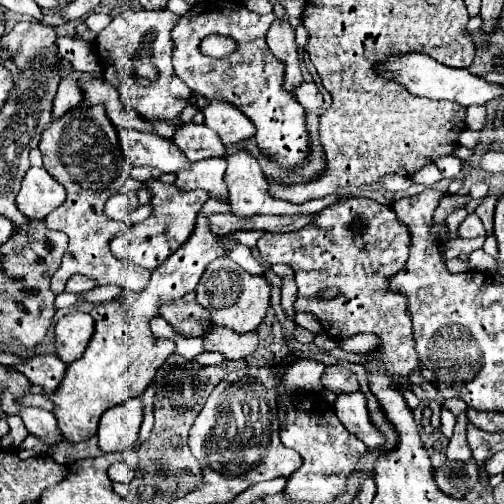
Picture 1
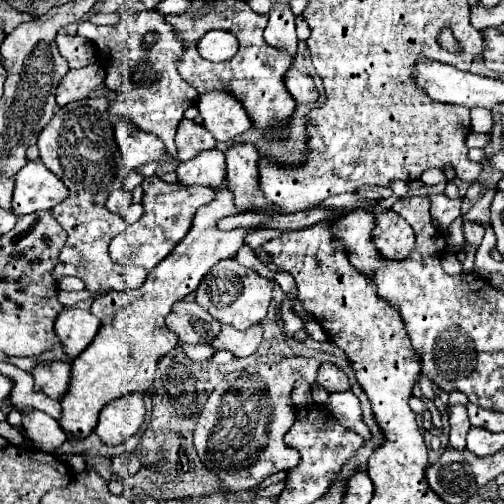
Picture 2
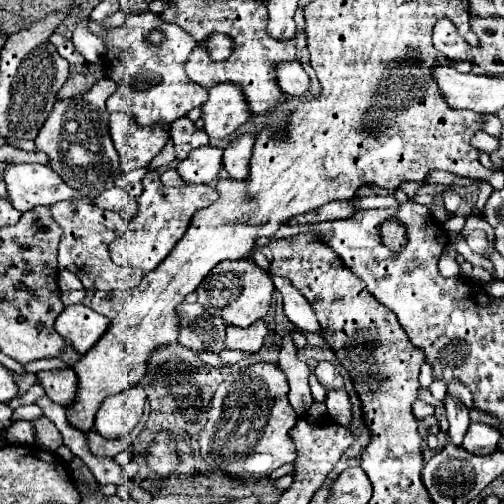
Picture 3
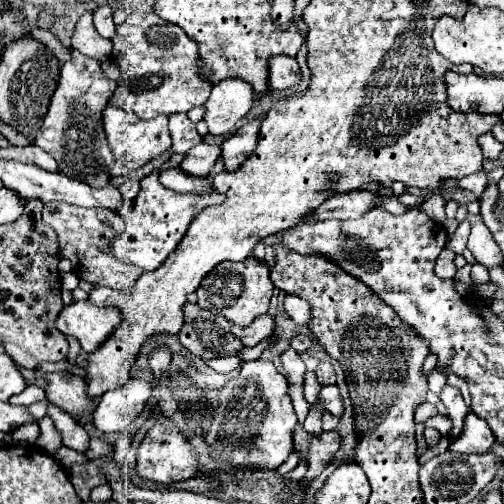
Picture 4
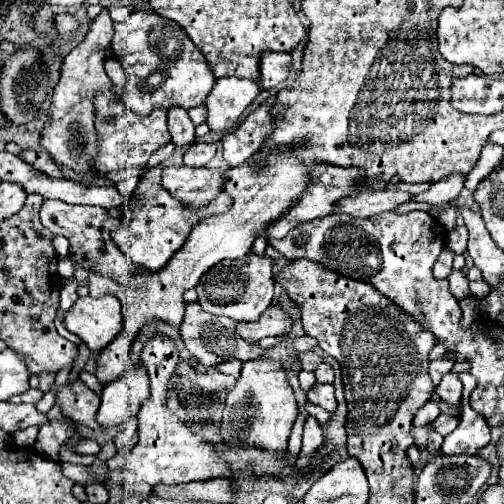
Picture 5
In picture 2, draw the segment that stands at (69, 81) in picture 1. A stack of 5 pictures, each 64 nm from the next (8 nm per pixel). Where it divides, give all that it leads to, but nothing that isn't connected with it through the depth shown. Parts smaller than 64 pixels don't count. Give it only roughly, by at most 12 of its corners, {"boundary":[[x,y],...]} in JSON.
{"boundary":[[104,68],[68,70],[56,90],[56,104],[88,98],[104,84]]}

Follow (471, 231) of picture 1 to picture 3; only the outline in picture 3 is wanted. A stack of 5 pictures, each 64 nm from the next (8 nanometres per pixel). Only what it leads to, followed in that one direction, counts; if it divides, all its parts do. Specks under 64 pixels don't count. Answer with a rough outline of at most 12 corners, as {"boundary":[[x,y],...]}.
{"boundary":[[472,230],[466,242],[476,254],[494,250],[484,230]]}

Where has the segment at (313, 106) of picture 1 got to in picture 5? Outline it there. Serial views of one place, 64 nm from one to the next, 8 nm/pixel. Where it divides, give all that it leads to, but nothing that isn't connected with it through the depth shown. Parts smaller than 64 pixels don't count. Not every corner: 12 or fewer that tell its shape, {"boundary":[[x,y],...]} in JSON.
{"boundary":[[264,52],[260,86],[282,84],[292,66],[284,52]]}

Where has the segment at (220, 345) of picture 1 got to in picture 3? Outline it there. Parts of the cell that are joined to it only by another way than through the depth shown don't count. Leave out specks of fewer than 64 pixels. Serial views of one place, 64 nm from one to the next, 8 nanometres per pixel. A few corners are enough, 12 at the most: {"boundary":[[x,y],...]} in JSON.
{"boundary":[[266,322],[248,328],[226,328],[226,348],[258,352]]}

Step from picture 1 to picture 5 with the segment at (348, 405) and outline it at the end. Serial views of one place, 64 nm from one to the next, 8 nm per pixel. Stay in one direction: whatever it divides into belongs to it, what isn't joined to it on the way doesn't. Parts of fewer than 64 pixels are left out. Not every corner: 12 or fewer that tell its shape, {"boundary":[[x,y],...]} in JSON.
{"boundary":[[316,384],[308,400],[328,412],[336,410],[332,384]]}

